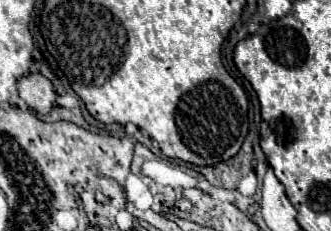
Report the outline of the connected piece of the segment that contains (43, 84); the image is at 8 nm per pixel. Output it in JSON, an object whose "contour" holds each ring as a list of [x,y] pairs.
{"contour":[[[29,74],[19,84],[19,96],[39,114],[49,114],[55,104],[55,88],[43,74]]]}

